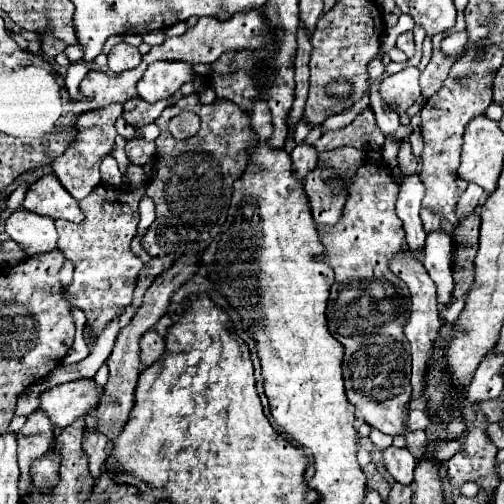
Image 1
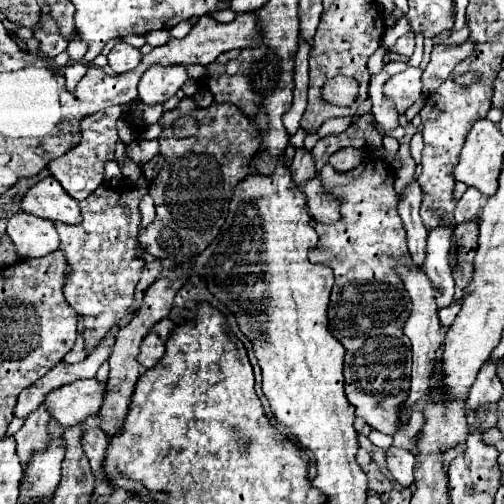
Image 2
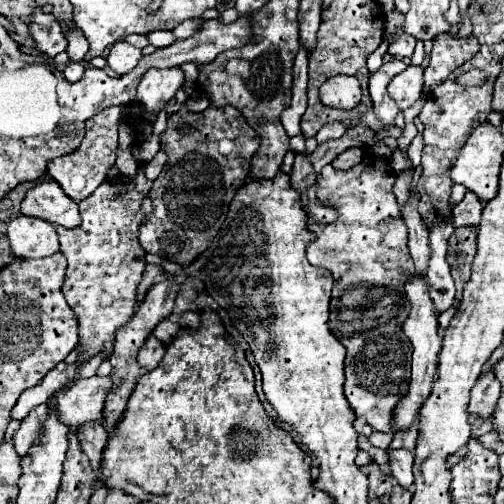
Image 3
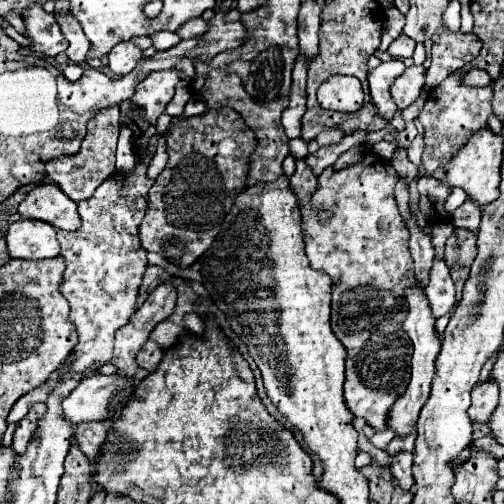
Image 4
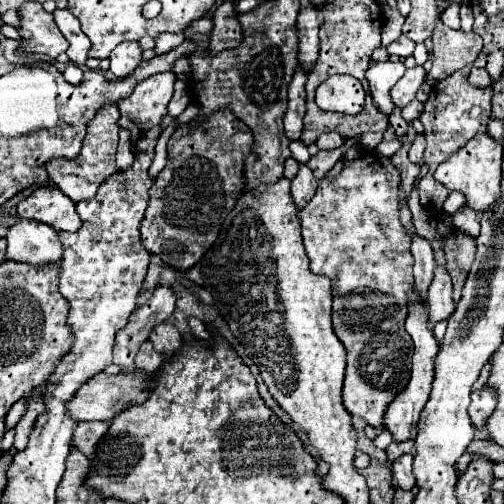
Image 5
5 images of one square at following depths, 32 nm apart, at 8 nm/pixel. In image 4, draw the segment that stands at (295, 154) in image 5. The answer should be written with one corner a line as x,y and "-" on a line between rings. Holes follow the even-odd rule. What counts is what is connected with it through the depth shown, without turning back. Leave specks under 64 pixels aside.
294,138
290,140
290,152
296,160
306,160
308,158
308,150
306,150
306,142
302,138

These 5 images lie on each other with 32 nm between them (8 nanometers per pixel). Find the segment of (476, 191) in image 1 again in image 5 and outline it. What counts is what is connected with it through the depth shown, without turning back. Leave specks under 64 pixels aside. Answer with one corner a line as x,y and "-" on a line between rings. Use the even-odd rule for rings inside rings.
464,208
462,212
458,212
454,216
454,226
458,230
462,230
464,234
472,236
472,238
478,238
478,234
480,234
480,218
482,218
480,212
472,212
470,208

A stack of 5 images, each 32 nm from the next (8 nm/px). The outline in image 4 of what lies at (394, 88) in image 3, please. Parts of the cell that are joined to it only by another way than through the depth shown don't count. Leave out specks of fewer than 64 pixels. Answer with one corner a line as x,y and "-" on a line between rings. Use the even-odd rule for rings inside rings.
410,66
410,68
406,68
406,72
392,84
392,88
390,88
390,94
392,94
392,98
394,98
394,102
396,102
396,106
400,108
400,110
404,110
406,106
410,106
416,98
418,98
418,94
420,94
420,90
422,90
422,86
424,86
424,66

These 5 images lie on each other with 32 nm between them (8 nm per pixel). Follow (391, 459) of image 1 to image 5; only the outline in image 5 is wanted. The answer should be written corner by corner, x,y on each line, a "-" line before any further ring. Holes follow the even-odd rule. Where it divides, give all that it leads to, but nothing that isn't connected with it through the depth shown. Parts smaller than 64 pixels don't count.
404,454
400,456
394,464
392,464
392,474
396,484
402,490
412,490
416,486
416,478
412,474
412,454

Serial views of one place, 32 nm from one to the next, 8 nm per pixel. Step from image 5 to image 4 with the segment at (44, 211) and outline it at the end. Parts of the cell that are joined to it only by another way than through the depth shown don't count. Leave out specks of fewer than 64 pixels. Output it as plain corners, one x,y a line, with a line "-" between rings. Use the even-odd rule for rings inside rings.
40,184
36,186
18,206
18,214
22,218
36,218
48,222
54,228
62,230
78,230
80,216
76,210
76,202
72,202
56,184

